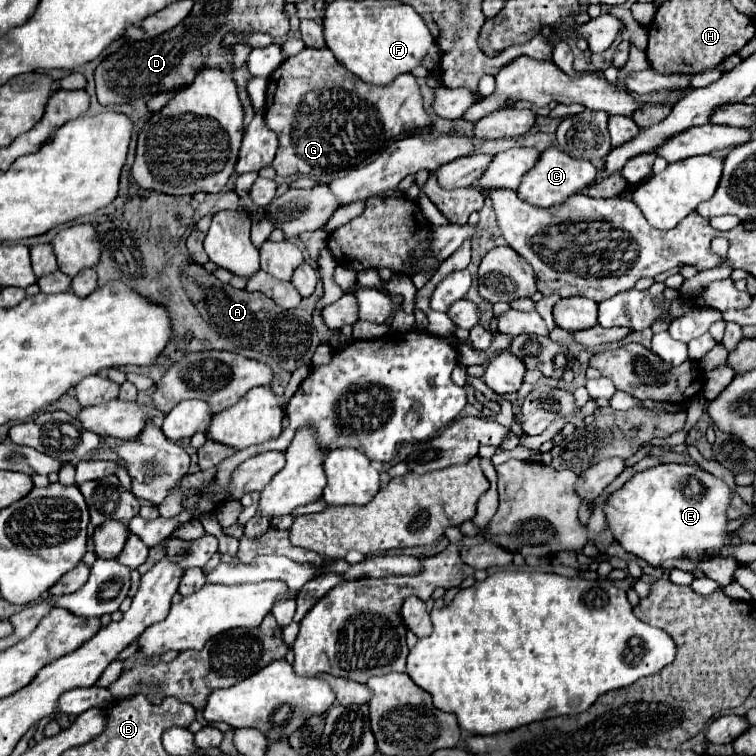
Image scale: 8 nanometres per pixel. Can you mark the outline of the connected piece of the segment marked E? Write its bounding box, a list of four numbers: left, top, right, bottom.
[605,463,733,567]

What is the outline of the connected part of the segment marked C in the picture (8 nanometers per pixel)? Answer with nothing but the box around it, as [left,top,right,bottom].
[517,147,597,209]

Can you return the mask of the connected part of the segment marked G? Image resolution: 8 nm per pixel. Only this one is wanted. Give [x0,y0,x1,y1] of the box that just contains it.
[265,47,431,177]

